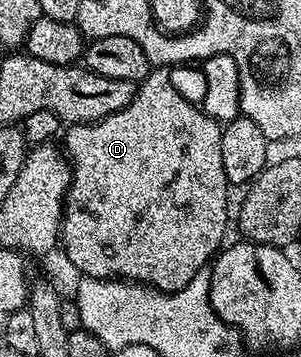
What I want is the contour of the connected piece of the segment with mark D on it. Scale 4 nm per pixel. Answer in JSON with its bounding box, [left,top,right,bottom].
[59,68,230,292]

